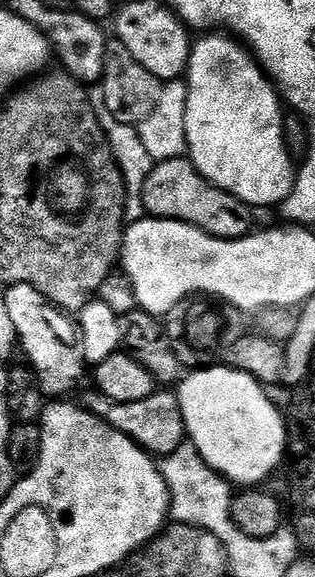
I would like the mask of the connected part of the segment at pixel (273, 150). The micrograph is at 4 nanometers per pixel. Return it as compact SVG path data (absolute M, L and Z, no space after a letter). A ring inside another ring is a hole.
M209 32L192 43L189 52L189 69L187 71L187 85L189 95L187 96L187 144L189 145L187 154L193 166L211 184L231 192L239 200L243 200L250 208L257 206L277 206L285 197L292 195L295 190L295 162L290 158L285 147L285 137L283 136L283 124L285 118L281 114L282 99L279 97L277 87L269 81L269 75L261 68L261 63L256 57L236 37L225 32Z

